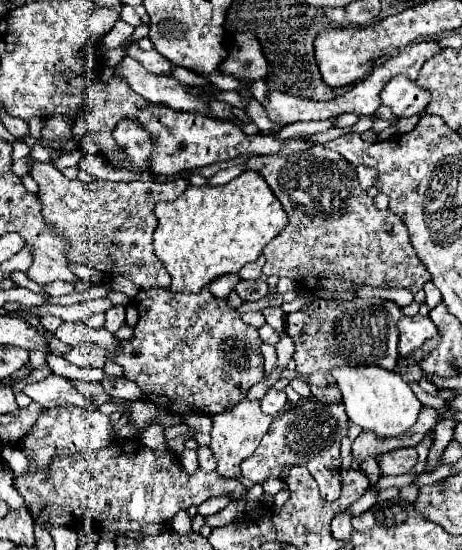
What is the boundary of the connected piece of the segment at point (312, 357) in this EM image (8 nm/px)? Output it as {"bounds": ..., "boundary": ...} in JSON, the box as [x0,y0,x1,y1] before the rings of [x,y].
{"bounds":[286,299,404,403],"boundary":[[[312,299],[300,311],[286,315],[286,335],[294,341],[296,371],[310,379],[310,391],[318,401],[336,403],[340,391],[330,371],[340,365],[378,365],[394,369],[398,361],[398,329],[396,321],[404,313],[392,301],[360,299],[324,301]]]}

